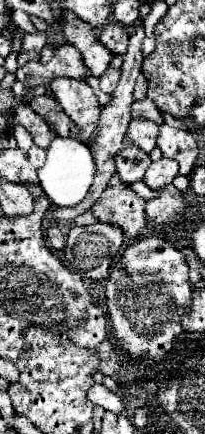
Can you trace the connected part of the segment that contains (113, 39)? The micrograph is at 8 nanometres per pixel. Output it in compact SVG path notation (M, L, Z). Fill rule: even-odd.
M107 23L103 27L103 31L99 33L101 45L107 47L113 55L125 55L125 51L127 51L127 39L129 39L129 33L119 23Z

